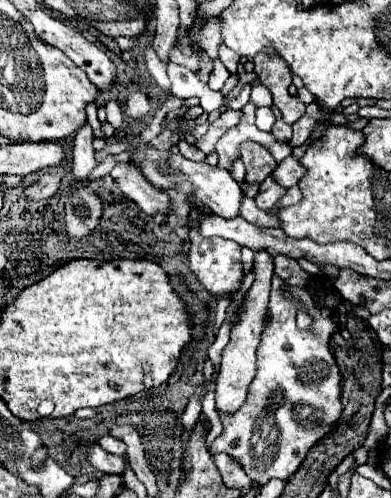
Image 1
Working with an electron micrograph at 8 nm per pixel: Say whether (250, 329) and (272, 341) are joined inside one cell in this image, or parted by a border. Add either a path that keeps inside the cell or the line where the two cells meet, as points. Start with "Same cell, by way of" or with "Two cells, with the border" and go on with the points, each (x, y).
Two cells, with the border (235, 412), (245, 403), (249, 386), (255, 379), (257, 373), (256, 351), (261, 343), (265, 324)

